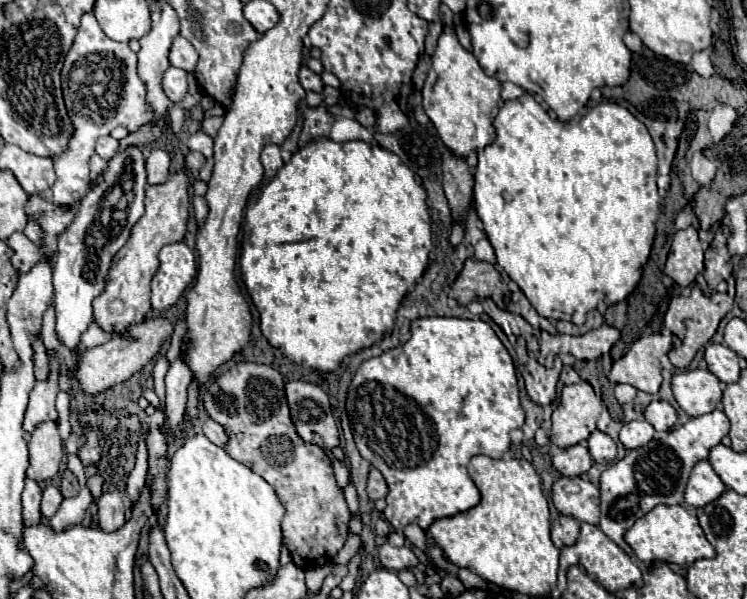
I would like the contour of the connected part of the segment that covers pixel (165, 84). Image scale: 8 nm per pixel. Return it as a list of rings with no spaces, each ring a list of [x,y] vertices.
[[[170,66],[166,72],[164,72],[164,80],[162,80],[162,88],[166,92],[166,96],[172,100],[172,102],[182,102],[186,92],[188,92],[188,74],[184,70],[178,70],[174,66]]]

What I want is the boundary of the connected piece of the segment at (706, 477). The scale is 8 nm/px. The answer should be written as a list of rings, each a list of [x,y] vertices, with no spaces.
[[[702,460],[694,466],[694,470],[690,474],[690,480],[688,480],[686,492],[684,492],[684,500],[686,500],[686,504],[690,504],[694,508],[702,508],[702,506],[710,504],[712,500],[716,500],[724,490],[726,490],[726,486],[720,480],[720,476],[714,472],[710,462]]]

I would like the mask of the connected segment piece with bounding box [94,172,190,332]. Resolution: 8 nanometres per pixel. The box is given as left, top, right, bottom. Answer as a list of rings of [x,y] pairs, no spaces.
[[[186,172],[172,174],[164,184],[148,186],[146,190],[146,210],[142,218],[134,224],[132,234],[124,248],[114,256],[112,268],[106,280],[106,290],[94,300],[94,322],[104,332],[126,332],[130,326],[142,324],[152,310],[150,306],[150,282],[158,272],[158,252],[166,244],[180,242],[186,232],[188,222],[188,176]]]

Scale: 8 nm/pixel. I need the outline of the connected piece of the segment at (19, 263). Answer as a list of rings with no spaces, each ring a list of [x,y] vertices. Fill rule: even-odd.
[[[14,232],[8,238],[8,246],[12,248],[10,260],[18,276],[26,274],[26,270],[30,270],[30,266],[36,266],[38,258],[42,258],[42,250],[38,250],[38,246],[34,246],[34,242],[30,242],[30,238],[26,238],[22,232]]]

